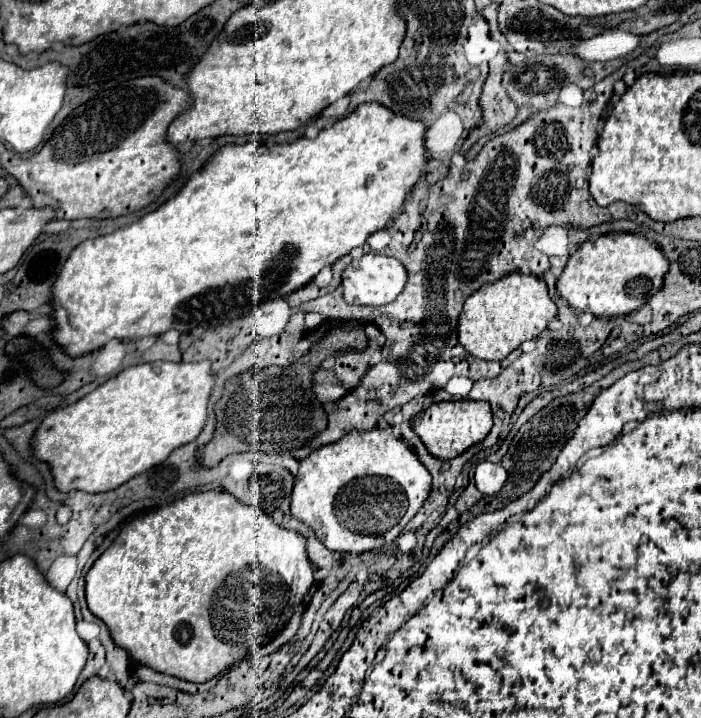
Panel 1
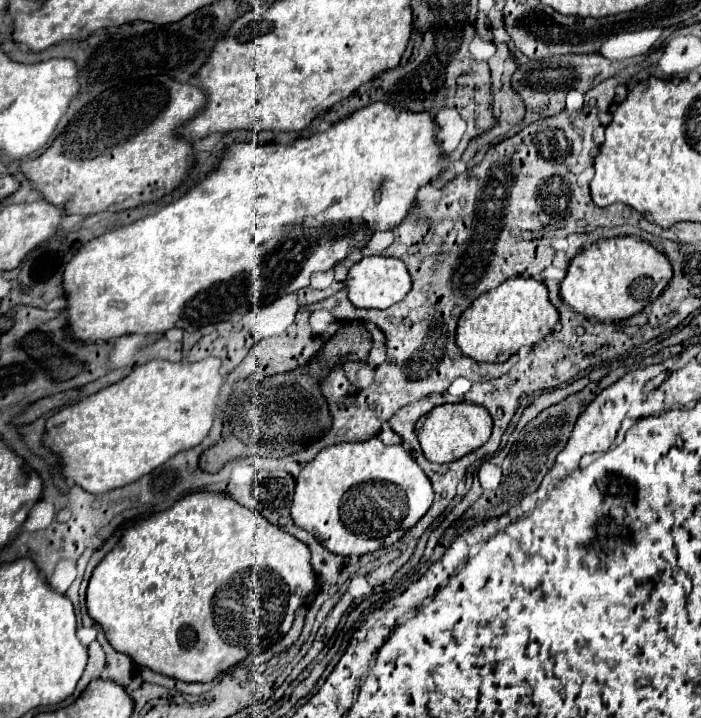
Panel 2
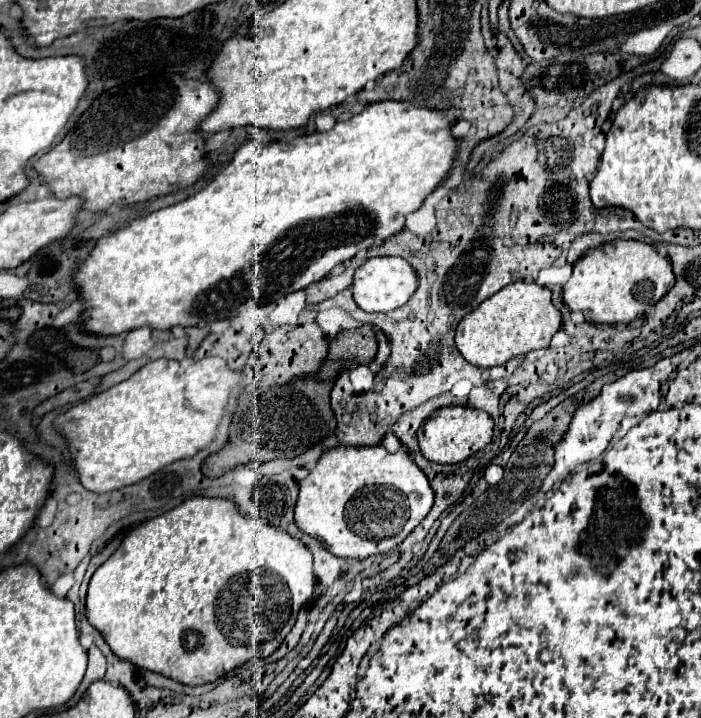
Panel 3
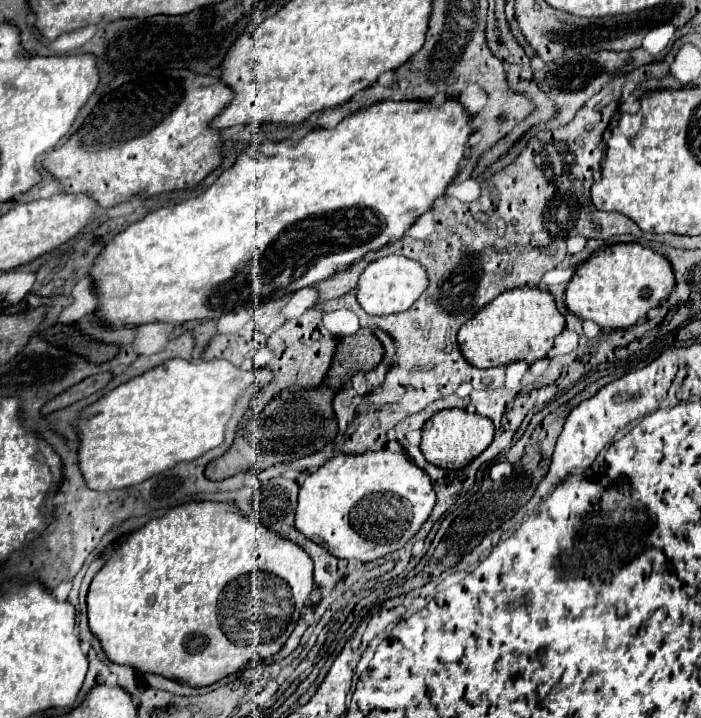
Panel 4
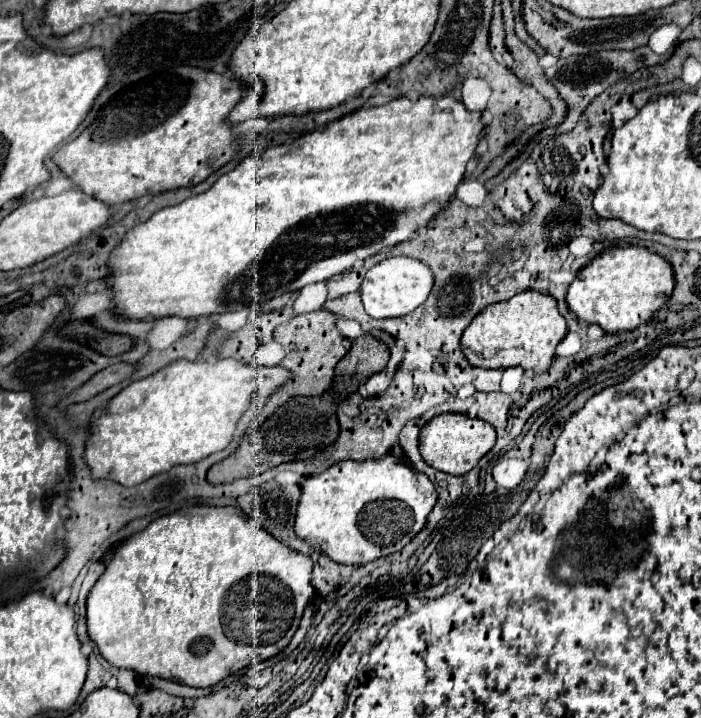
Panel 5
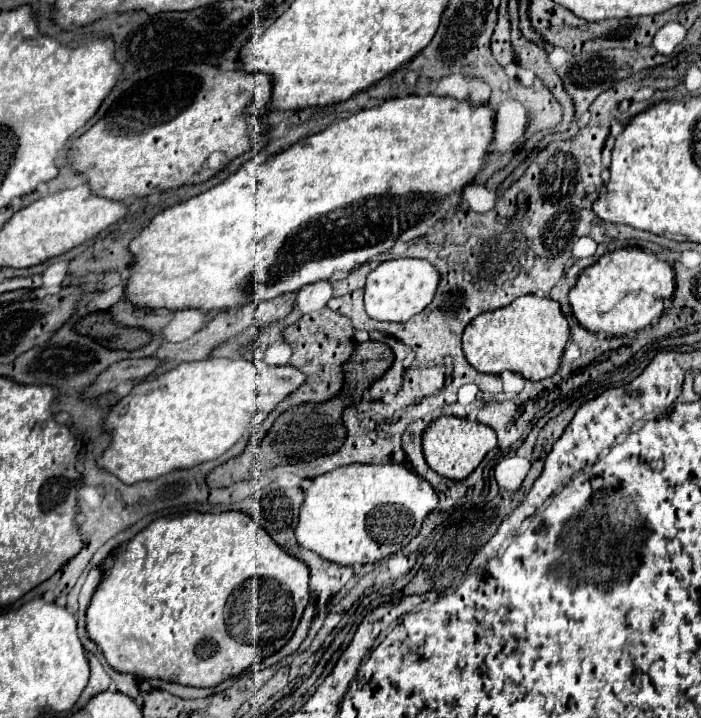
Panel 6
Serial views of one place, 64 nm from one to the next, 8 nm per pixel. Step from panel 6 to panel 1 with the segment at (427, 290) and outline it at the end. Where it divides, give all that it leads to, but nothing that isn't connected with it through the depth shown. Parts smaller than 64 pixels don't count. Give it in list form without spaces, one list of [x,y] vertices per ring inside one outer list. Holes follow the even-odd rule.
[[[368,252],[360,260],[352,260],[342,272],[342,290],[344,300],[348,304],[366,304],[366,306],[382,306],[392,302],[406,284],[406,268],[402,262],[390,256]]]

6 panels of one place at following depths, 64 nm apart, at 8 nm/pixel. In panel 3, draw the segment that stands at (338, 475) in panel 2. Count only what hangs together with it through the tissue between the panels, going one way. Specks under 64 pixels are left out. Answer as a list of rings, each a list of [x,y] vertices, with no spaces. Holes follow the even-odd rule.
[[[340,444],[328,450],[298,486],[296,526],[340,558],[362,560],[396,548],[434,504],[434,490],[412,456],[404,450],[388,452],[382,444]]]

